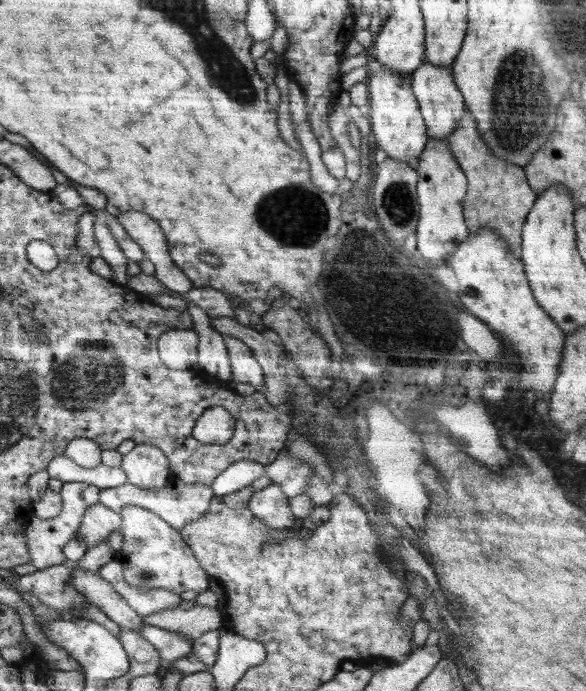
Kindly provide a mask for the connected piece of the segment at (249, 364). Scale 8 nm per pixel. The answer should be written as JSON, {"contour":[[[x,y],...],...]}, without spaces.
{"contour":[[[224,333],[221,335],[229,352],[233,372],[230,381],[252,384],[259,392],[263,385],[264,373],[253,350],[236,337]]]}

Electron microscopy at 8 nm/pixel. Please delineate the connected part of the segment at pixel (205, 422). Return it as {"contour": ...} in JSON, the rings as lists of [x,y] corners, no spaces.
{"contour":[[[214,405],[196,420],[192,437],[206,444],[225,443],[232,438],[234,425],[231,413],[221,406]]]}

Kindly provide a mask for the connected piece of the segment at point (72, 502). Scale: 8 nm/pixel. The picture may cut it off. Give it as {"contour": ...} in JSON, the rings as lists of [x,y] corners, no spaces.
{"contour":[[[67,482],[62,485],[62,510],[54,518],[38,518],[33,516],[27,524],[25,537],[28,543],[31,563],[35,570],[44,570],[67,562],[63,553],[63,546],[77,534],[86,509],[99,502],[100,488],[86,482]]]}

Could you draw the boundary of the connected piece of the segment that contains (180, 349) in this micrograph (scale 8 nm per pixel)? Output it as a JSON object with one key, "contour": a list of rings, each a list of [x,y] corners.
{"contour":[[[194,329],[169,330],[157,339],[159,357],[171,369],[196,367],[199,336]]]}

